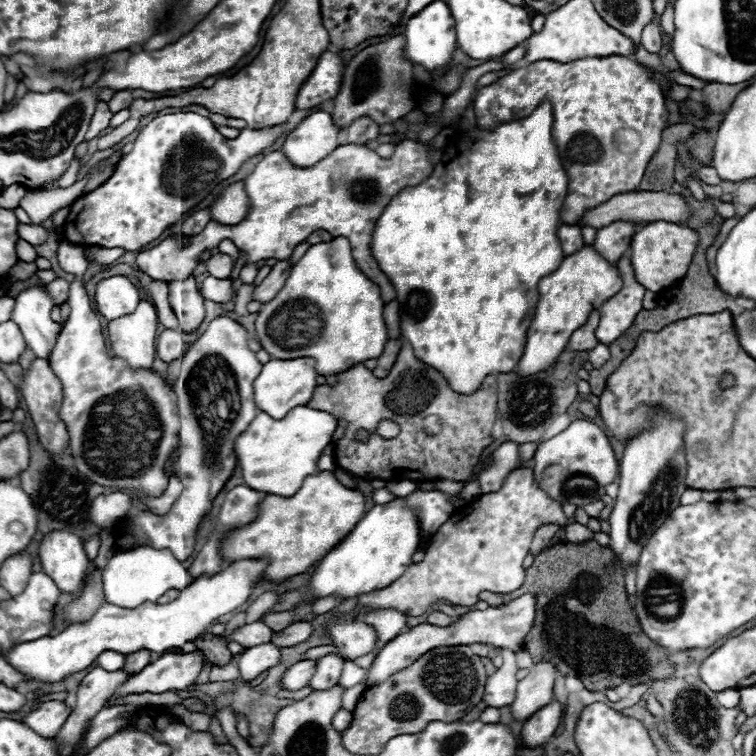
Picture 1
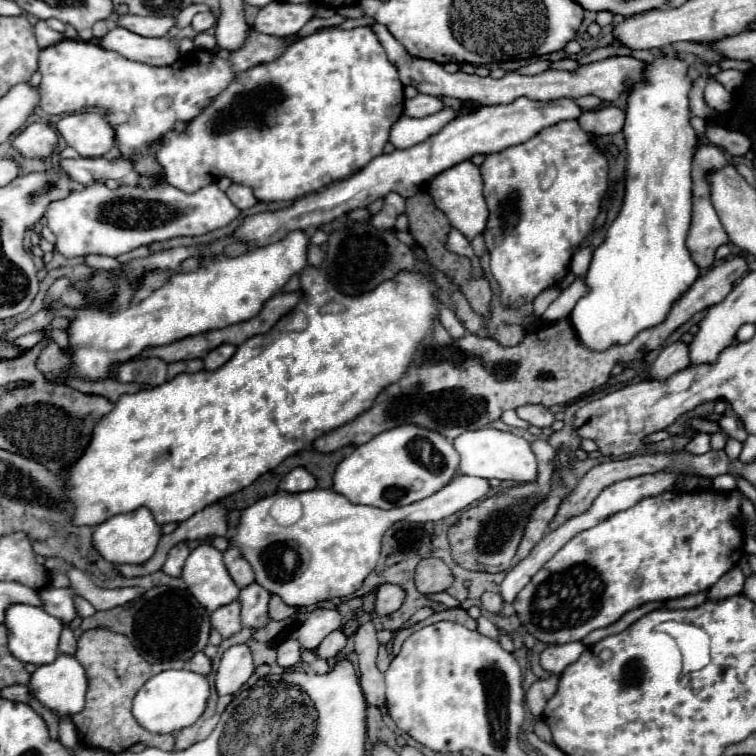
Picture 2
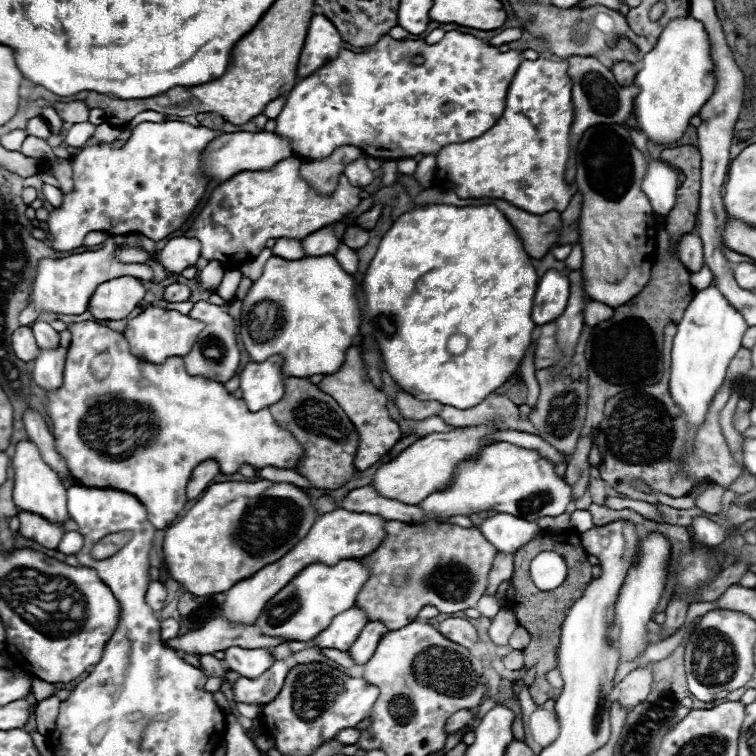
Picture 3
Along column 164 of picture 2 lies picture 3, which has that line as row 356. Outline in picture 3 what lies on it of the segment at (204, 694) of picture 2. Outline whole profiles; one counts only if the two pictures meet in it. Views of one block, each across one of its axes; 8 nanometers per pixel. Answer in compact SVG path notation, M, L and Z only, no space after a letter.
M714 284L694 294L692 302L684 312L684 318L678 322L674 344L672 344L668 388L670 388L670 396L686 416L688 436L694 436L698 426L704 422L710 402L724 382L728 364L740 350L740 342L746 328L748 326L742 314L728 304L728 300L718 292Z

